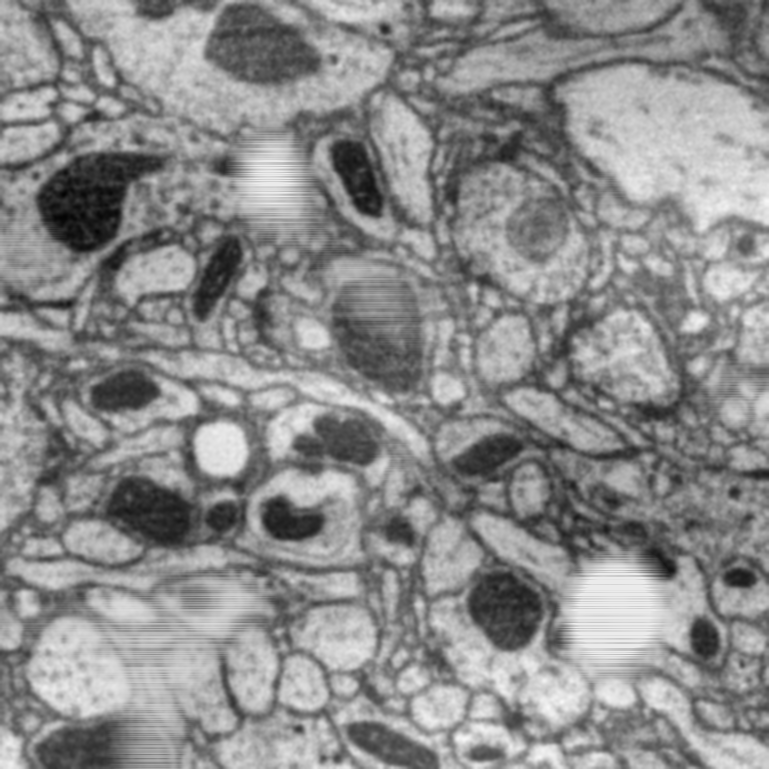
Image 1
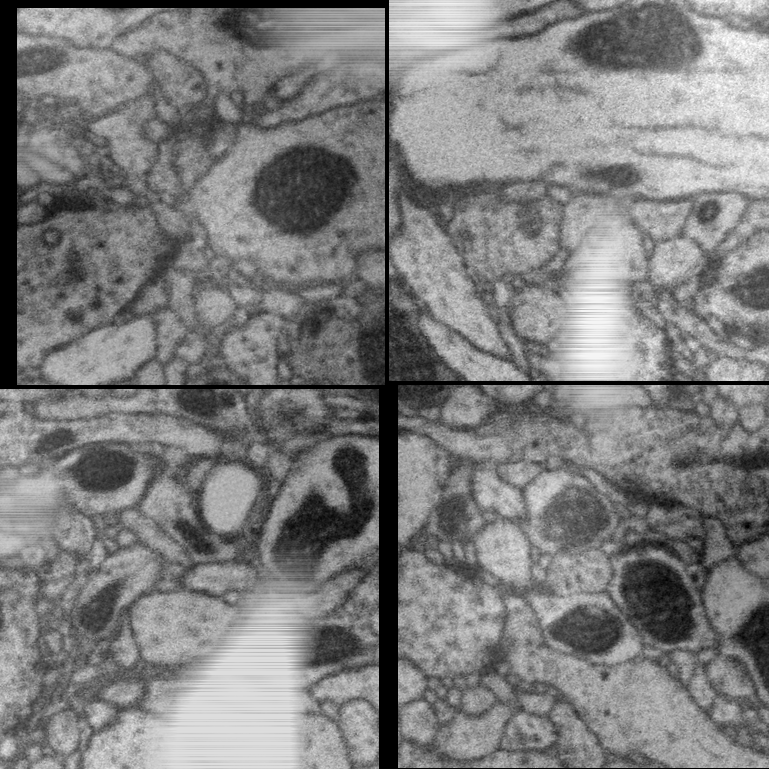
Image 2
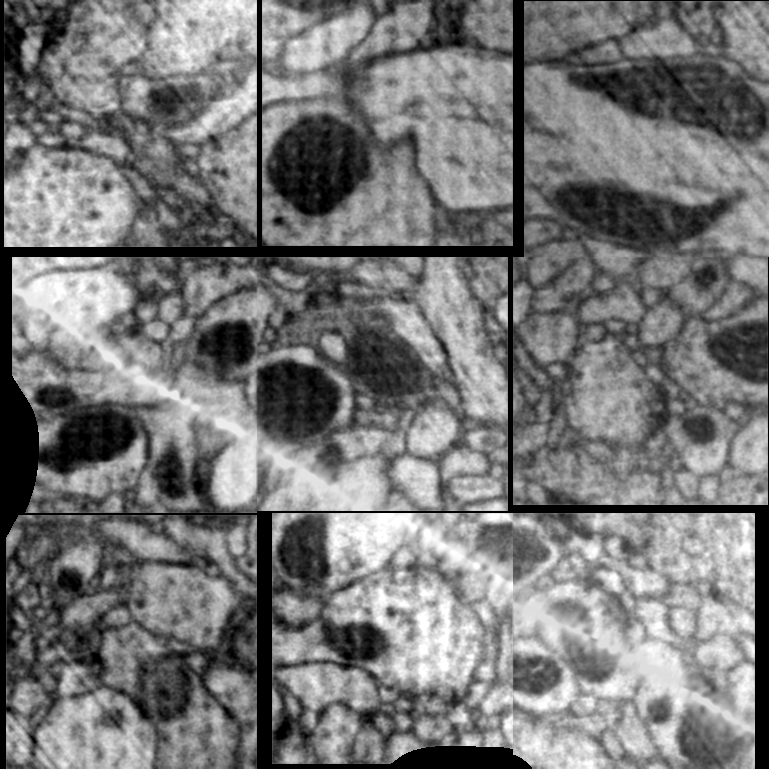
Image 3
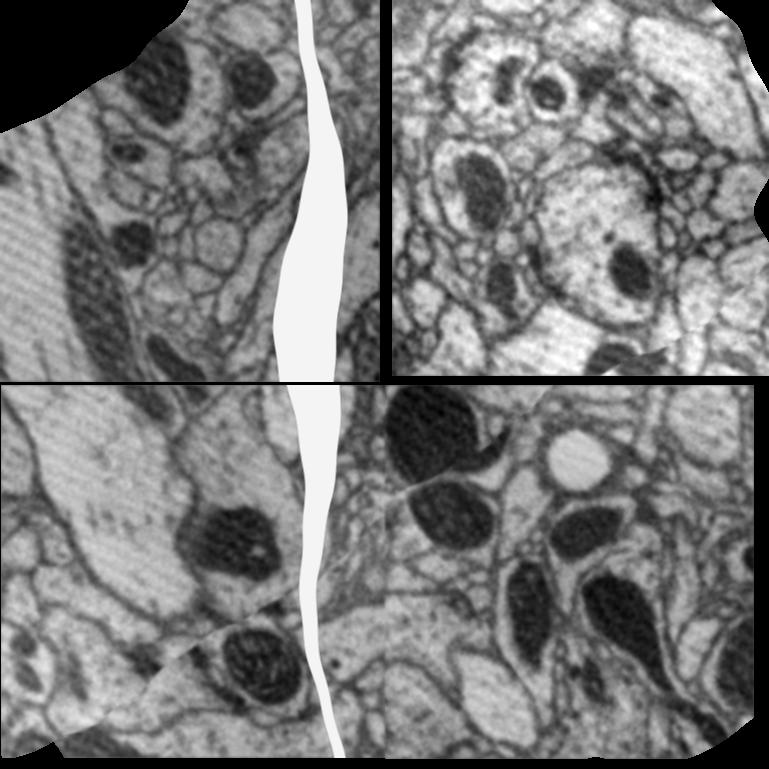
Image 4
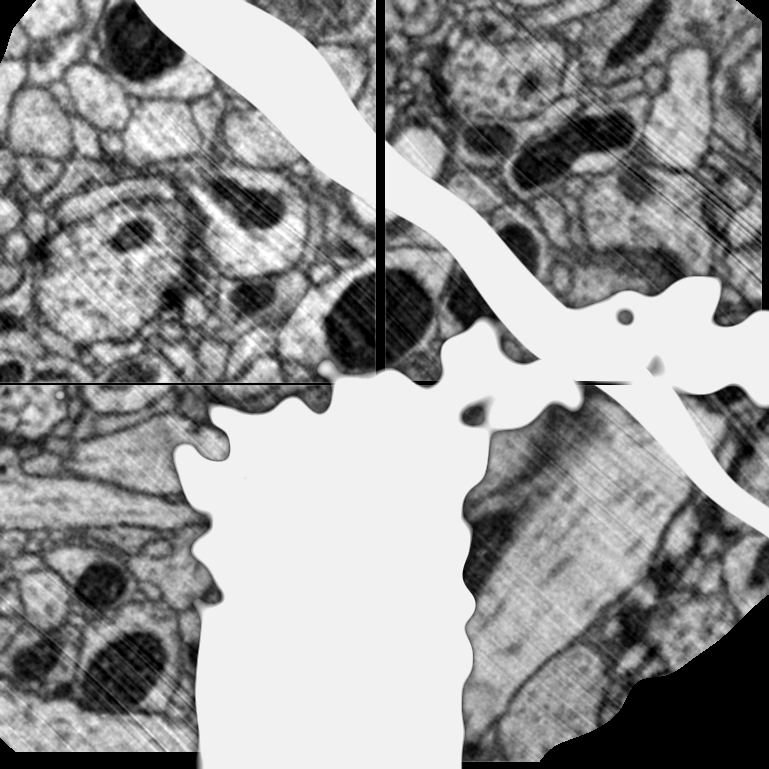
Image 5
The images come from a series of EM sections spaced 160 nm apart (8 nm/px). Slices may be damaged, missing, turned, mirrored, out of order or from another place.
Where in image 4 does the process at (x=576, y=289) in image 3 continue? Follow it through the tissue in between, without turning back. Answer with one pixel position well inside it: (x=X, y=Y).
(x=196, y=278)

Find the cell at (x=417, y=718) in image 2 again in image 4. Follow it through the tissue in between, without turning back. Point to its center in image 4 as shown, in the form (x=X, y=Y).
(x=735, y=233)

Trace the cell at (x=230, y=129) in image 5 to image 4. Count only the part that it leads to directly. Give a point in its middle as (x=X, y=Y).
(x=705, y=420)

